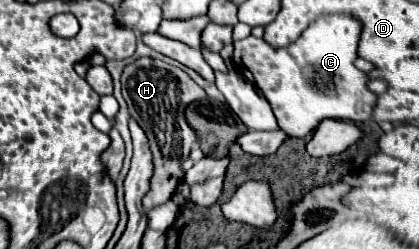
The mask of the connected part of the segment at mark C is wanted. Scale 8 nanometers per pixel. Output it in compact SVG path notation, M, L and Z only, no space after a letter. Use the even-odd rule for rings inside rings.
M321 16L293 46L273 48L263 38L249 36L235 42L233 66L257 86L273 108L279 128L287 136L305 138L313 132L321 120L371 120L373 102L377 96L367 90L365 72L353 66L357 58L361 24L349 16Z

